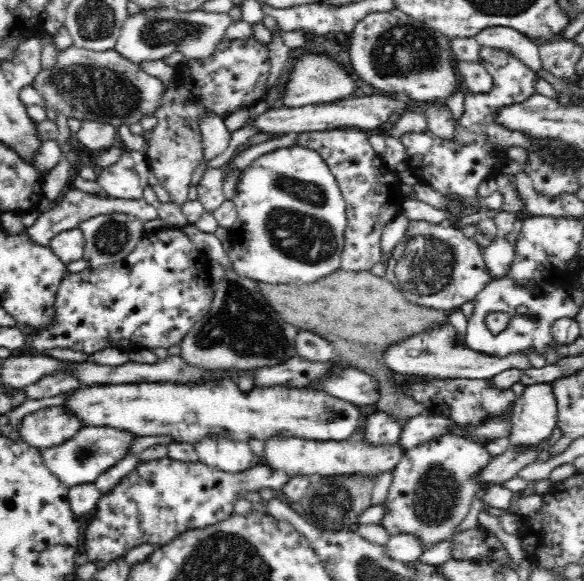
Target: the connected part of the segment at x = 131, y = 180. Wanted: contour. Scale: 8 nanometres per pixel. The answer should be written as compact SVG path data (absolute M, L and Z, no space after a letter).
M122 147L119 161L101 168L96 181L109 198L141 199L151 173L145 151L141 148L135 151Z

